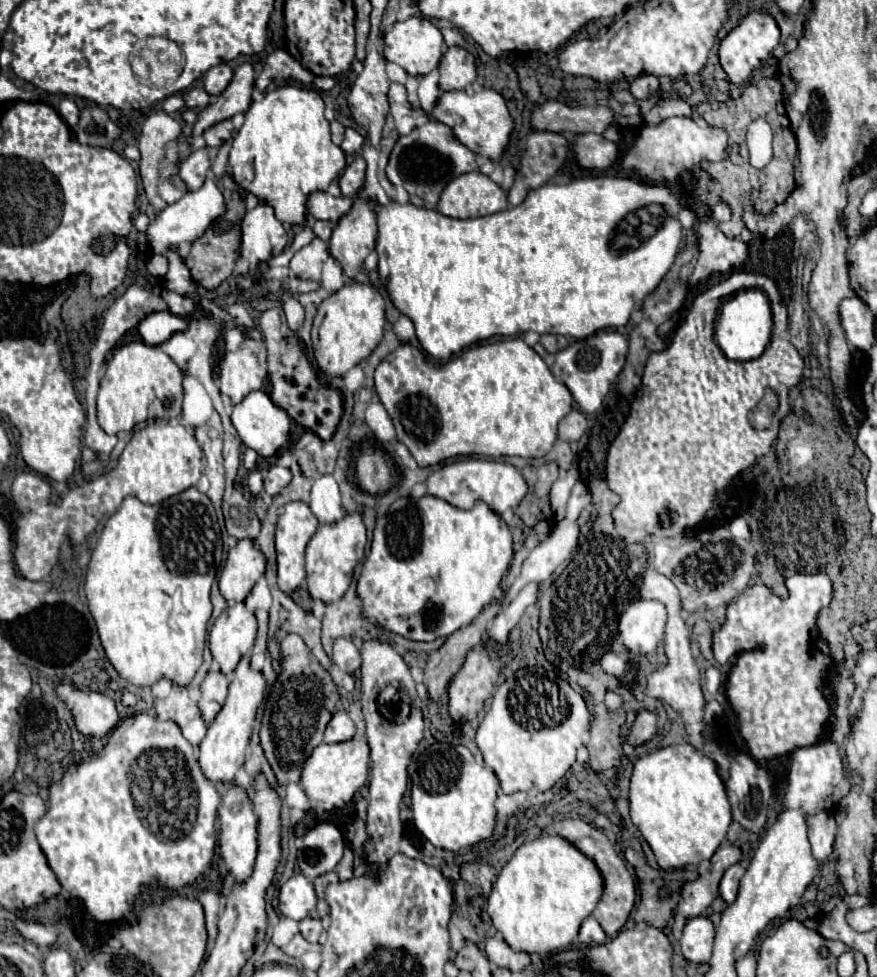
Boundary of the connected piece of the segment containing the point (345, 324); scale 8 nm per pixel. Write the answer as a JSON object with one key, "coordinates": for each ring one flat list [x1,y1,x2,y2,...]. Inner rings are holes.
{"coordinates":[[352,281,350,285,344,285,342,289,326,297,318,305,312,323,312,347,320,369,330,375,346,375,350,367,366,359,376,349,382,339,384,323,384,297,372,283]]}

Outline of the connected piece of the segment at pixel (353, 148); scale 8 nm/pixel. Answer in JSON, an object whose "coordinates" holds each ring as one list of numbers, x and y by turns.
{"coordinates":[[346,129,346,137,344,137,344,141,342,141,340,147,342,147,346,153,356,155,356,153,360,151,362,143,364,143,364,137,362,137,360,133,356,133,354,129]]}

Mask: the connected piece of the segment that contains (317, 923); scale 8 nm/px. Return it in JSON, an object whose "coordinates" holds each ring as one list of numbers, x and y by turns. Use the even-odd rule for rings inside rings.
{"coordinates":[[306,917,306,919,300,921,300,933,310,943,318,943,318,937,320,937,322,929,324,927,322,927,322,921,318,917]]}

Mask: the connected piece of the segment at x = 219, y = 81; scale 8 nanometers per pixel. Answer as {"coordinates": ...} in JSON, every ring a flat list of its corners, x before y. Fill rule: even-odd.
{"coordinates":[[220,63,220,65,214,65,212,69,206,71,202,85,208,95,220,95,228,87,230,79,232,79,232,69,226,63]]}

